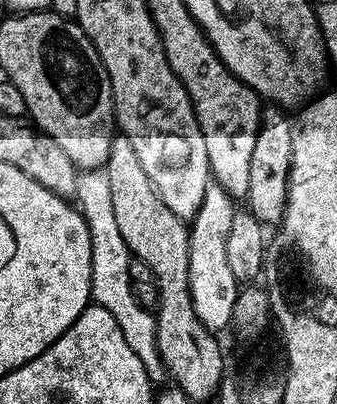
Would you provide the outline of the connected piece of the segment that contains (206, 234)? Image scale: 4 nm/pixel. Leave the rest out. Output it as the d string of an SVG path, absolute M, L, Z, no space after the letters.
M211 185L206 188L204 201L200 201L200 209L188 227L188 285L192 293L192 309L196 309L196 317L200 317L202 324L215 333L230 327L232 305L236 305L240 290L238 279L232 277L227 256L228 232L235 210L236 203L230 194L220 186Z

